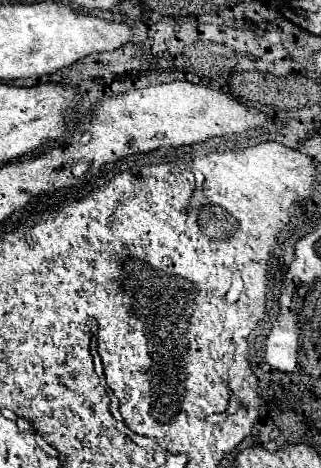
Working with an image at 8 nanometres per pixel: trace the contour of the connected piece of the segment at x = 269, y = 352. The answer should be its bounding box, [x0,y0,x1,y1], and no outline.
[266,281,300,373]

